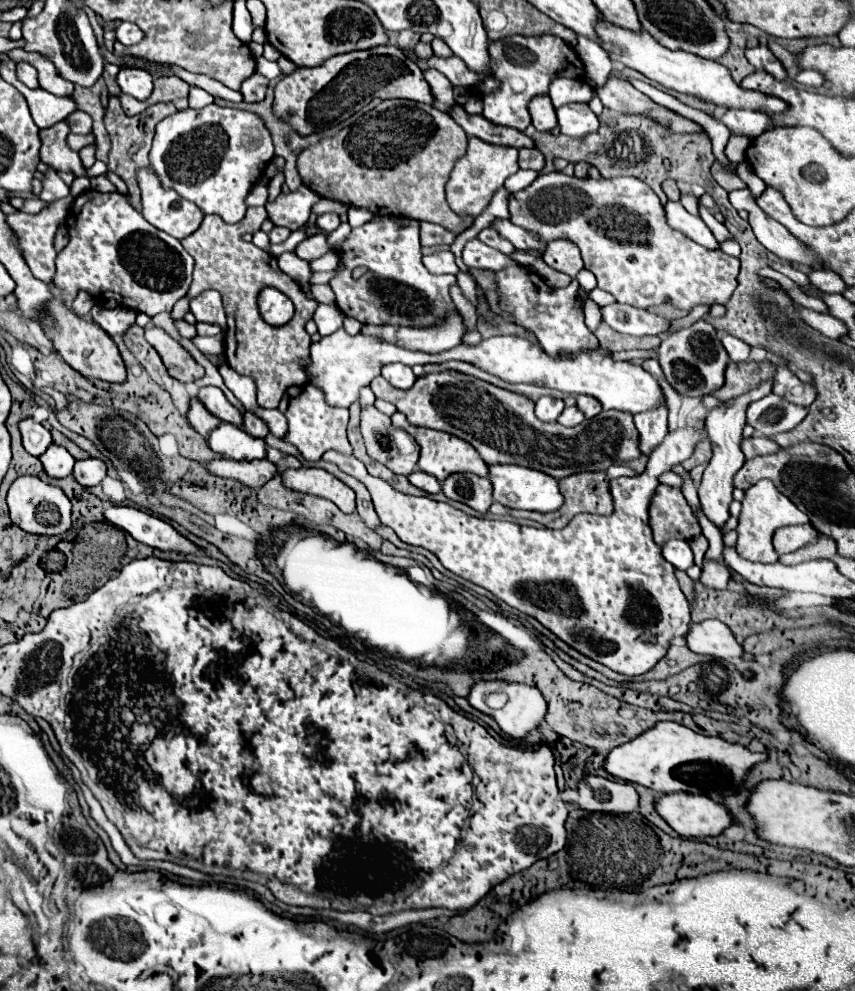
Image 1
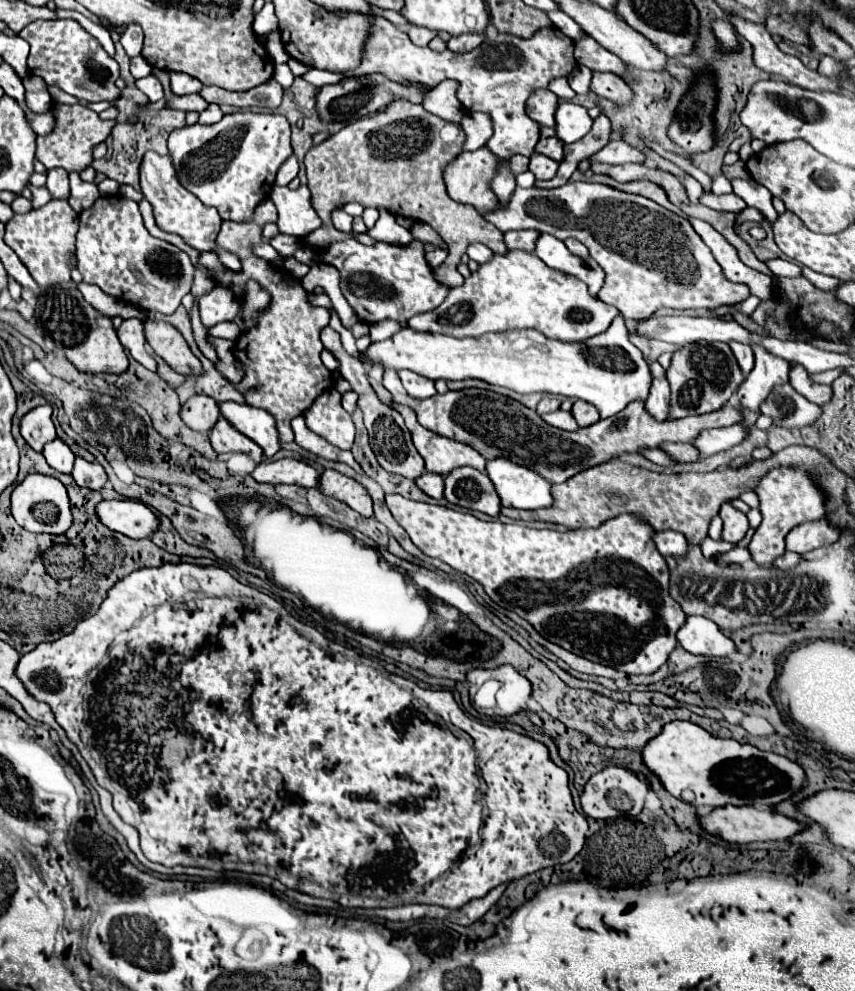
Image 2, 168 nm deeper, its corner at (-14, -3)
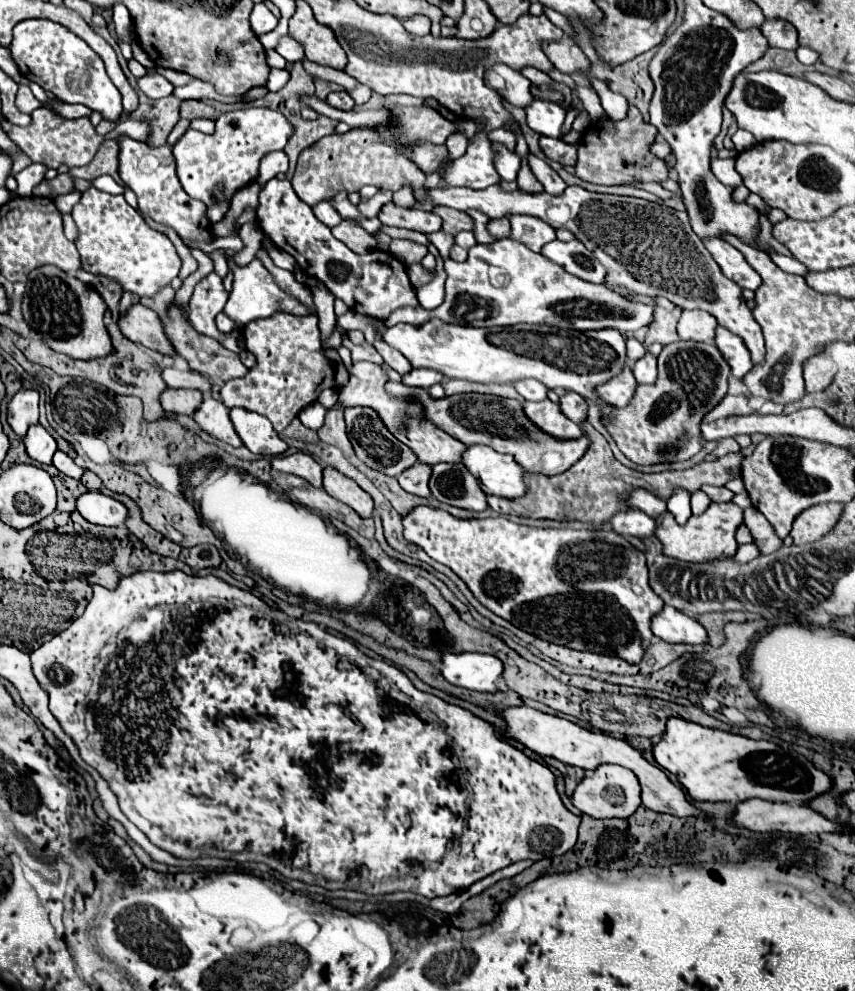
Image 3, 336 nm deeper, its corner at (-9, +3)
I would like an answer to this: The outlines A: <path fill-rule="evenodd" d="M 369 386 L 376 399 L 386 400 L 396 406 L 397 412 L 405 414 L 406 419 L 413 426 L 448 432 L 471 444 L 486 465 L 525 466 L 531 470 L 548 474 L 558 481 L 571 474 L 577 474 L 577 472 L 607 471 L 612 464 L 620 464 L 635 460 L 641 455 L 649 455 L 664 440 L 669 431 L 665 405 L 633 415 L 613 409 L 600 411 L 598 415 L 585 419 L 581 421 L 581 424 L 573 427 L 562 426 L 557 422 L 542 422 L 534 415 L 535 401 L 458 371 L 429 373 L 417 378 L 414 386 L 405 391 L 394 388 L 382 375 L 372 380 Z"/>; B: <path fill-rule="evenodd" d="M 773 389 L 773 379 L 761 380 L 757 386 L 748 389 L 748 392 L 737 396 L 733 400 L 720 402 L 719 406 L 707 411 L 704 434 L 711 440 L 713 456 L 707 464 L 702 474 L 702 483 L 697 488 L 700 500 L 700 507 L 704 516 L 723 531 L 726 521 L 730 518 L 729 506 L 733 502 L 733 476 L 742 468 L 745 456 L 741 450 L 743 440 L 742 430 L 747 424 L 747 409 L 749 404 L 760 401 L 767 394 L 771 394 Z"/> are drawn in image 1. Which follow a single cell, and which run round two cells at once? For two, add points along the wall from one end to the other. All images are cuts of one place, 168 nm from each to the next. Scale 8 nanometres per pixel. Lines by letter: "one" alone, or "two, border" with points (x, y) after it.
A: two, border (633, 415), (632, 422), (638, 433), (639, 450), (642, 454)
B: one

